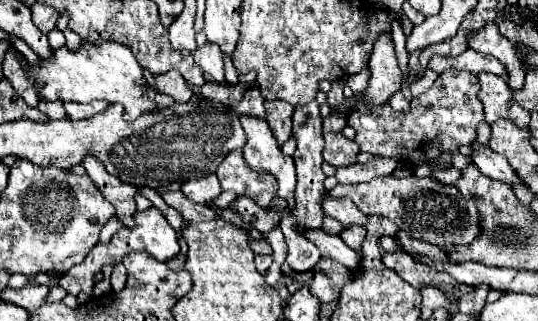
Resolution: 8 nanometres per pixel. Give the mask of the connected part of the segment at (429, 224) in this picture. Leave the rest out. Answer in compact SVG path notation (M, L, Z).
M414 174L408 178L396 178L396 176L378 176L370 182L344 186L336 184L328 192L330 198L340 200L348 198L352 200L364 214L376 214L390 218L400 230L408 232L416 240L426 240L442 250L448 250L452 246L468 246L474 242L474 238L480 236L480 210L472 198L462 196L456 186L442 184L436 178L416 178Z

